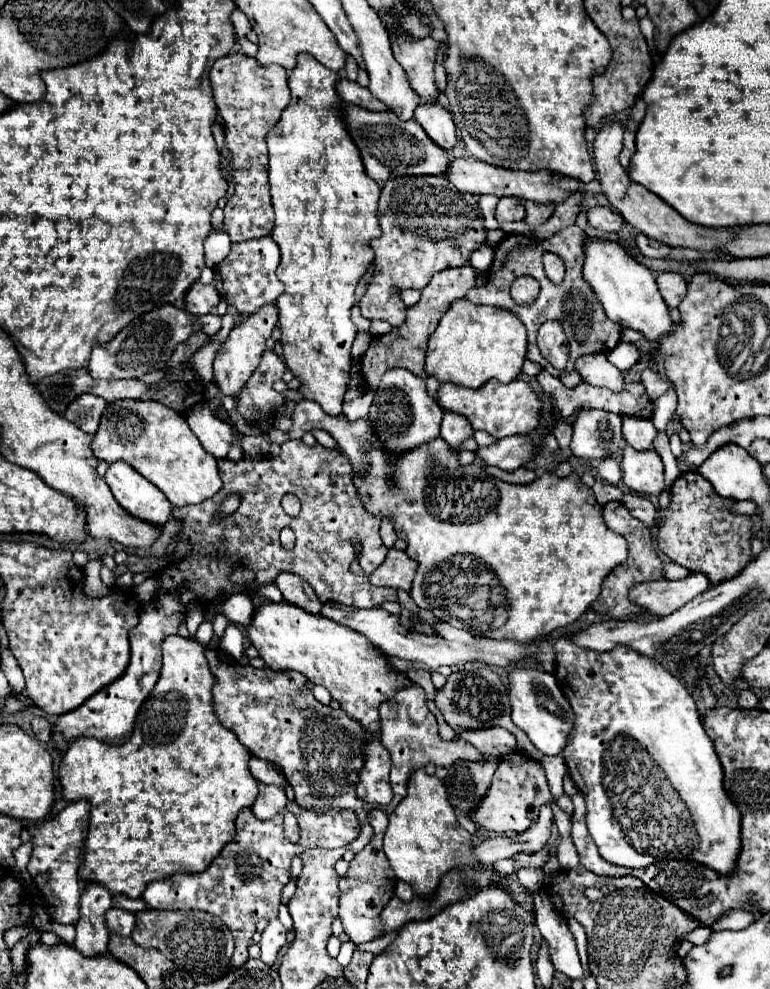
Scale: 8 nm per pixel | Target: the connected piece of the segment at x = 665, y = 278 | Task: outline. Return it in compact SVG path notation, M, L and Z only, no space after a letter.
M665 271L665 273L657 273L655 279L657 279L659 291L669 307L677 307L683 301L683 297L687 295L687 283L681 273Z

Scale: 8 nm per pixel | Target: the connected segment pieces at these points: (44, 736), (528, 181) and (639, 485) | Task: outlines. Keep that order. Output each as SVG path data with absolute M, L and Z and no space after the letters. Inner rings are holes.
M35 717L35 719L31 721L31 729L33 729L33 733L35 733L35 737L37 737L39 741L43 741L43 743L49 743L49 741L51 741L51 723L49 723L47 719Z
M453 159L449 165L447 179L461 191L471 195L497 195L497 197L519 197L519 199L531 199L537 203L557 203L563 201L569 193L579 189L579 183L569 177L557 177L549 171L519 171L519 169L505 169L495 167L477 159Z
M629 445L621 457L623 483L641 495L659 495L665 489L663 461L655 449L637 451Z

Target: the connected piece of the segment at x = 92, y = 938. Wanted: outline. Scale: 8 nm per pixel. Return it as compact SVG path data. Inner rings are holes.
M81 883L81 905L79 905L79 921L75 925L77 937L75 947L87 955L99 955L107 951L109 931L105 927L105 913L111 907L113 895L101 883Z

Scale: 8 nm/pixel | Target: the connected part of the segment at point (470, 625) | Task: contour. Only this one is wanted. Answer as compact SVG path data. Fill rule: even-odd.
M297 401L295 411L293 411L293 427L287 433L289 439L301 439L301 435L305 431L311 429L325 429L327 433L331 433L331 437L339 443L339 447L345 451L345 455L349 457L351 465L353 465L353 475L355 475L355 485L361 493L361 501L365 501L365 505L369 505L371 513L381 513L383 517L393 515L395 519L395 529L399 539L407 541L407 555L415 561L419 561L419 569L413 581L413 589L411 589L411 597L413 601L423 607L433 611L437 617L441 617L443 621L453 625L458 629L471 631L477 637L487 637L487 639L509 639L509 641L517 641L523 645L541 641L543 637L547 637L553 629L563 627L567 623L573 623L595 599L597 593L601 591L601 583L603 579L611 573L611 569L615 569L617 565L627 561L627 541L625 537L621 537L619 533L611 531L605 521L603 521L603 507L595 501L593 497L593 489L583 485L581 477L577 473L571 473L569 477L557 477L555 473L545 473L539 479L535 479L533 483L527 485L511 485L505 483L501 479L495 479L491 475L487 475L483 469L467 469L467 471L457 471L457 455L451 451L451 447L445 447L443 441L431 441L431 445L421 445L421 449L415 449L413 453L407 453L405 457L401 457L401 461L391 461L385 455L381 455L381 445L377 441L377 437L371 431L371 425L367 419L361 419L357 423L349 423L345 419L345 415L339 417L331 417L327 415L315 401ZM389 479L395 479L395 485L389 485Z

